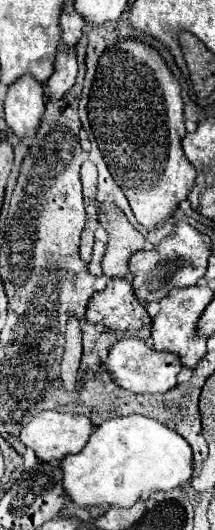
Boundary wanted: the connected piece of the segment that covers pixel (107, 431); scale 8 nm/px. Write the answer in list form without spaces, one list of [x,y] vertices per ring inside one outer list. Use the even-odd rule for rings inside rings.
[[[116,417],[94,429],[80,453],[60,461],[64,489],[80,507],[132,507],[140,497],[154,491],[170,491],[192,477],[190,445],[166,425],[140,417]]]

